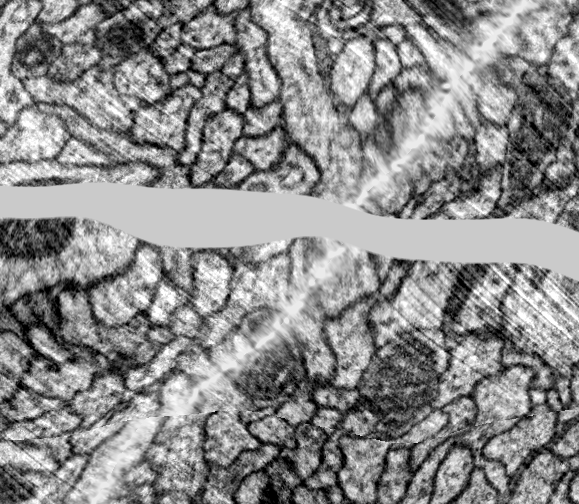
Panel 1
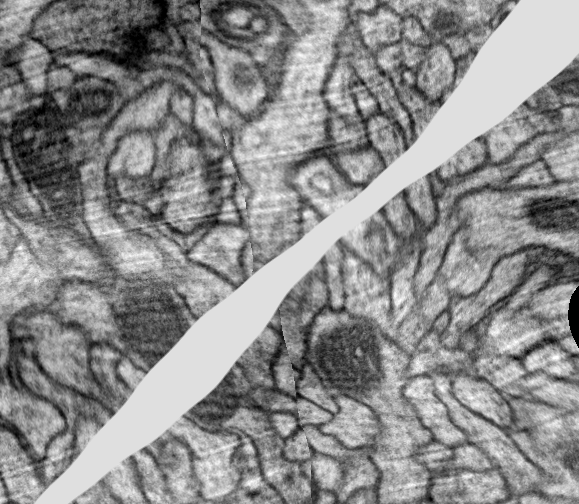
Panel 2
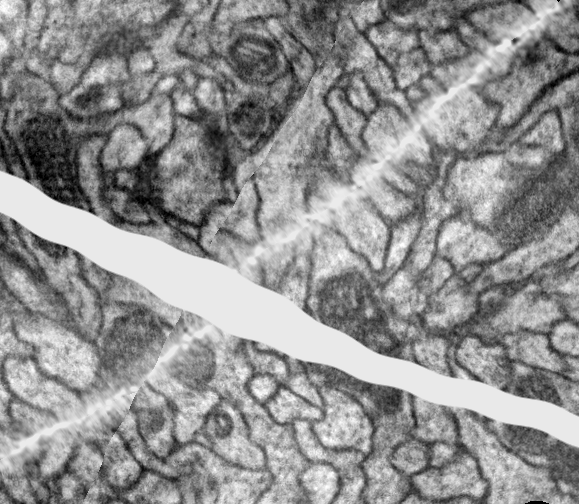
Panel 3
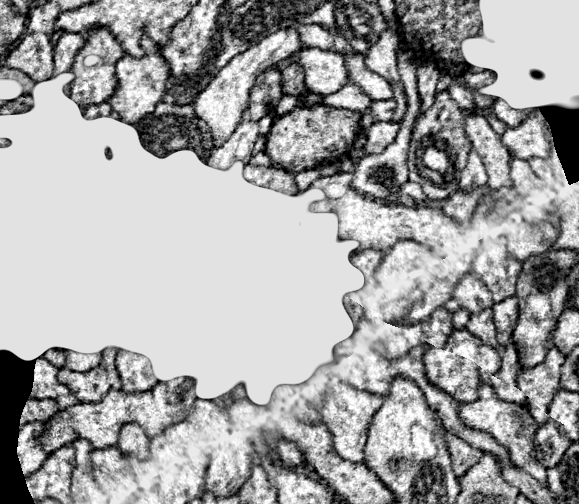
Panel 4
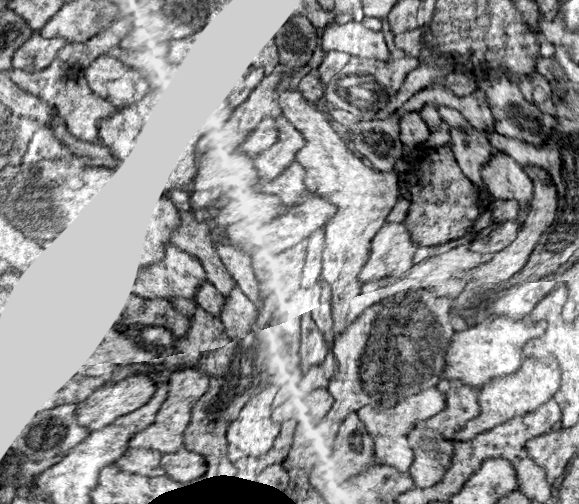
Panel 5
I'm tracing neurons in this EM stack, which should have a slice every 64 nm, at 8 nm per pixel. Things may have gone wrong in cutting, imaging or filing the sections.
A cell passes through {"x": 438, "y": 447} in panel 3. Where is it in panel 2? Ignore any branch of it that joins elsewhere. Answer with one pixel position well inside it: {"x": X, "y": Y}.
{"x": 470, "y": 457}

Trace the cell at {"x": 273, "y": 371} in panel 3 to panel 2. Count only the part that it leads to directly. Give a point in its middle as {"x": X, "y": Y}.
{"x": 271, "y": 401}

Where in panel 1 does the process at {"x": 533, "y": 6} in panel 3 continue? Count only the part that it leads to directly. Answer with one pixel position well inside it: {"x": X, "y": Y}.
{"x": 57, "y": 4}

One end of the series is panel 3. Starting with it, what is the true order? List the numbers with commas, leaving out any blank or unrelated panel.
3, 5, 4, 2, 1

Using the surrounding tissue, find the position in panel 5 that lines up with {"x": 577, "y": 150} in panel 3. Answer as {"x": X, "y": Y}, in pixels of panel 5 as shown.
{"x": 10, "y": 163}

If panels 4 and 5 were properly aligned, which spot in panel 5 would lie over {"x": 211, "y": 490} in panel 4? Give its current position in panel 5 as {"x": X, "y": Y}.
{"x": 84, "y": 426}

